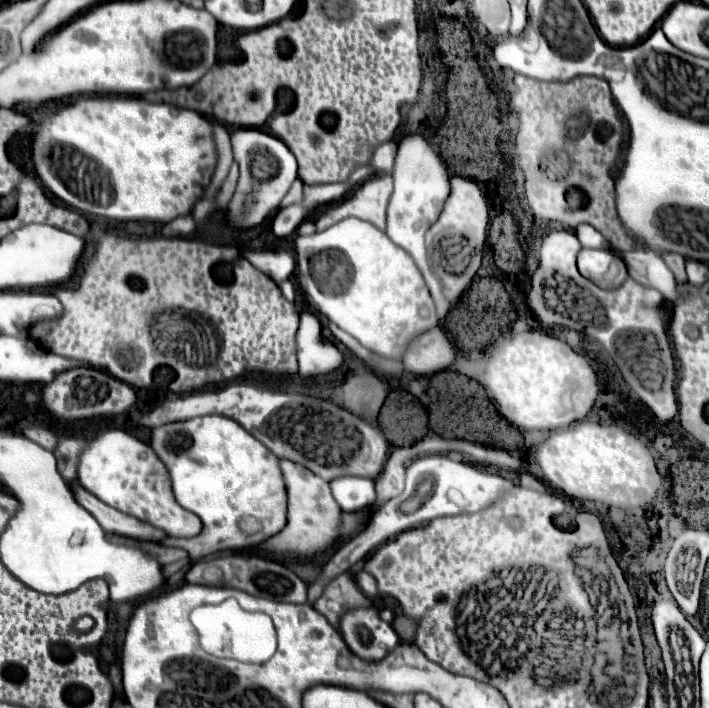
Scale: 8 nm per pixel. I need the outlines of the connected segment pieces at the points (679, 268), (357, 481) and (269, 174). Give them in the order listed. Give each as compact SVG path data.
M664 252L664 262L668 264L668 268L676 274L678 282L686 282L686 272L684 272L684 258L680 254L672 254L672 252Z
M344 476L336 478L330 484L334 500L340 504L343 512L356 512L374 504L376 492L374 492L374 480L368 478L354 478Z
M238 128L230 134L230 140L234 160L240 166L240 180L226 208L226 216L232 228L252 228L278 210L280 200L298 178L298 164L290 148L280 138L258 128Z

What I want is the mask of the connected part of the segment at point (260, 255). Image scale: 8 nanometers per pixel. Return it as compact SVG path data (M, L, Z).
M286 249L276 251L259 250L244 254L258 270L262 270L272 280L286 280L293 275L296 261L293 252Z

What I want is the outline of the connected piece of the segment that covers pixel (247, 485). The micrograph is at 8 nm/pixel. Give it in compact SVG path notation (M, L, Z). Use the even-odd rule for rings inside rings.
M216 414L200 416L186 422L172 422L172 424L154 428L150 444L170 470L172 490L178 504L194 512L204 524L204 530L196 538L166 537L161 541L165 546L184 548L190 556L190 563L167 580L170 589L184 581L192 564L198 562L200 558L214 552L222 552L222 550L244 550L244 548L250 548L252 544L256 546L268 540L270 536L278 534L286 526L286 486L284 486L282 470L278 466L278 458L260 440L256 440L250 432L246 432L238 422L224 416L216 416Z

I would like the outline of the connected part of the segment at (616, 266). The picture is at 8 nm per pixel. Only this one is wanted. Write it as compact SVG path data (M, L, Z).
M584 248L578 254L578 270L584 278L594 282L600 288L614 290L624 284L628 278L626 266L618 254L612 250L588 250Z

